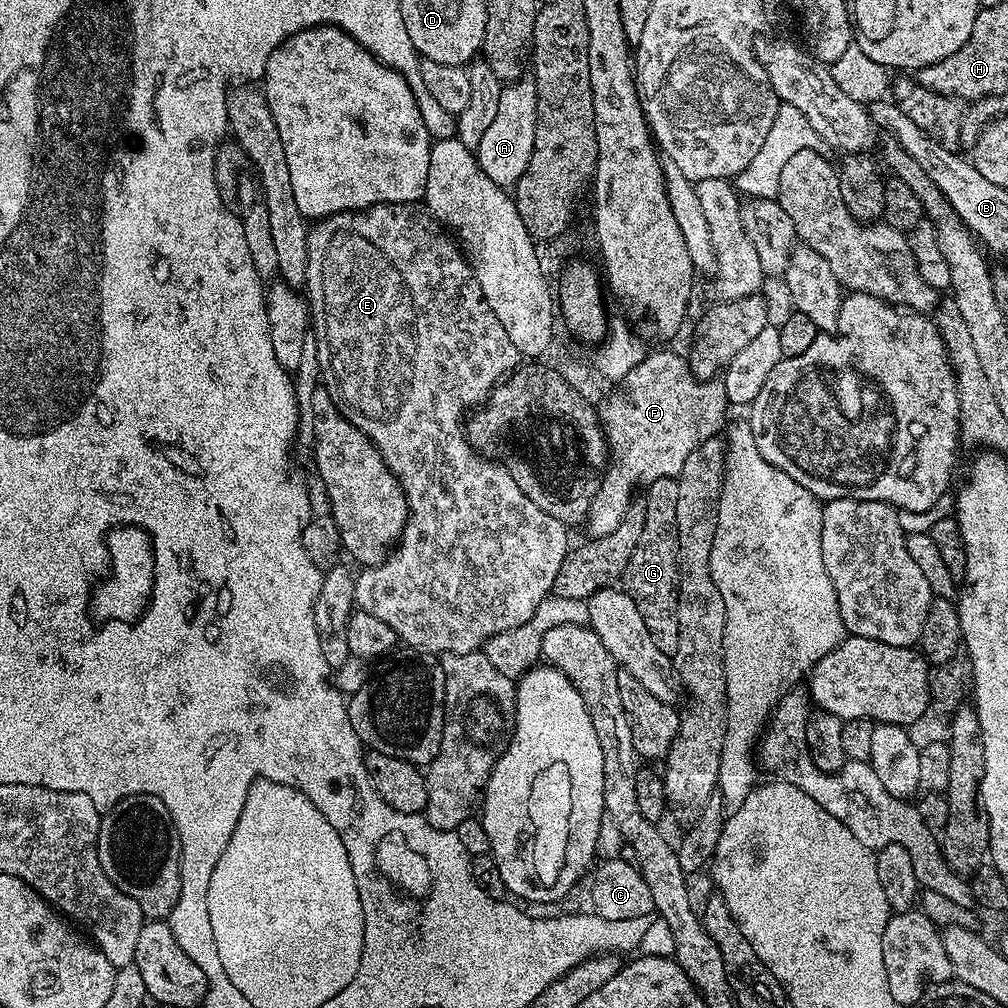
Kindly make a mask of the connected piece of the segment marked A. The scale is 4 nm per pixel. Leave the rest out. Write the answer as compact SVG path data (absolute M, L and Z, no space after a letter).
M522 78L501 87L497 117L486 130L476 149L476 160L483 173L492 182L507 188L515 187L522 174L528 171L530 155L534 152L534 135L537 130L537 86L535 80Z

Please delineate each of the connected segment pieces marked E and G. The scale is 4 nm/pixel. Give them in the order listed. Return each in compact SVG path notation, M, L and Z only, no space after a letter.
M419 203L375 204L373 208L365 208L358 212L339 212L333 216L327 216L324 220L315 221L308 230L306 299L310 309L310 328L316 335L318 362L320 363L323 383L330 386L330 391L336 401L336 407L339 408L344 419L349 420L358 430L362 430L362 434L366 434L366 438L370 438L372 445L380 451L382 458L386 462L386 466L398 478L398 482L402 486L404 497L408 503L408 521L402 530L398 543L393 547L392 551L388 553L387 560L383 560L381 564L373 564L365 567L363 571L361 571L364 573L362 573L361 576L357 575L355 577L355 607L366 614L374 614L374 618L379 618L380 621L386 622L386 626L390 626L390 630L394 630L396 639L401 645L407 646L409 649L417 652L430 652L433 654L477 651L477 649L484 645L494 634L502 634L504 630L517 628L518 626L522 626L522 622L528 622L530 620L530 614L534 614L534 610L538 610L540 603L542 603L542 601L550 595L553 589L555 589L558 570L562 566L564 559L568 557L570 551L570 543L568 544L569 529L558 518L546 514L546 510L538 510L538 506L534 506L534 502L530 502L530 498L526 498L526 494L522 494L522 490L518 490L518 482L514 482L514 478L510 478L510 474L505 470L503 464L489 457L481 456L480 453L475 452L471 444L468 443L468 437L466 435L466 413L483 404L488 398L488 393L491 392L501 380L516 371L518 365L521 363L522 357L520 351L514 346L514 342L510 342L510 338L506 335L506 330L502 330L502 322L498 322L498 318L494 318L494 310L490 310L490 306L486 306L486 298L482 298L482 286L478 286L478 278L472 273L472 268L469 266L463 251L458 247L457 241L433 218L427 207L421 206Z
M658 478L647 485L648 492L642 497L644 521L642 538L634 546L628 565L624 568L622 587L634 598L654 646L665 654L675 657L678 650L678 590L680 588L680 559L678 558L678 482L675 478Z

